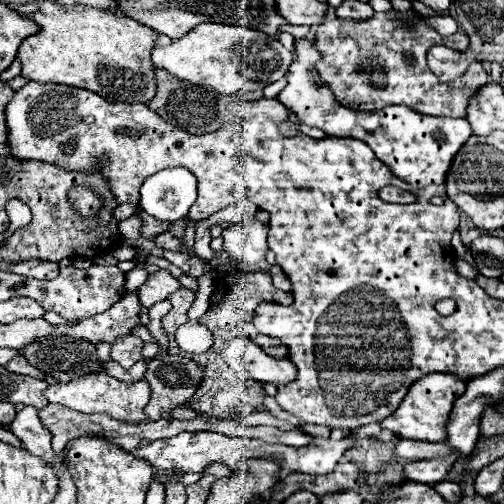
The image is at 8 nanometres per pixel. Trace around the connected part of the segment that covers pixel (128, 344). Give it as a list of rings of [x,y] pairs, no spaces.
[[[124,336],[124,340],[118,340],[114,346],[112,346],[112,360],[116,360],[120,366],[124,368],[130,368],[132,364],[136,364],[138,360],[144,360],[142,356],[142,348],[144,348],[144,342],[136,336]]]

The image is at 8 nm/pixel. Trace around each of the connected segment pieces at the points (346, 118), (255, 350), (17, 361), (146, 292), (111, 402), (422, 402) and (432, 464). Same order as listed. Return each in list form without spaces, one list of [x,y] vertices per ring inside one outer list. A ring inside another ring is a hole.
[[[294,38],[292,54],[294,60],[286,72],[288,84],[278,94],[278,100],[296,114],[300,124],[316,126],[328,136],[362,140],[392,170],[394,176],[410,182],[414,188],[444,182],[444,172],[448,172],[452,156],[456,150],[460,150],[460,144],[472,136],[472,128],[466,118],[420,116],[420,112],[412,112],[412,108],[404,106],[388,106],[380,112],[348,110],[334,100],[328,84],[318,84],[318,70],[314,66],[320,62],[322,52],[318,50],[316,42],[308,38]]]
[[[232,338],[228,342],[228,364],[232,364],[232,352],[240,354],[240,364],[258,382],[286,384],[296,378],[296,368],[288,358],[274,360],[250,338]]]
[[[24,356],[12,358],[12,360],[6,364],[6,368],[8,368],[10,372],[16,372],[16,374],[26,374],[26,376],[32,376],[32,378],[38,378],[38,380],[46,380],[46,374],[44,374],[42,370],[34,368]]]
[[[158,270],[148,276],[148,280],[138,288],[140,302],[144,308],[150,308],[152,304],[166,300],[170,294],[174,294],[182,284],[168,272],[168,270]]]
[[[96,372],[96,374],[76,376],[70,382],[54,382],[44,390],[44,396],[48,398],[48,402],[56,402],[56,404],[62,404],[62,406],[78,410],[78,412],[88,412],[88,414],[104,412],[104,414],[110,414],[116,420],[142,422],[142,420],[146,420],[144,406],[148,404],[150,388],[148,388],[146,380],[138,380],[138,382],[132,382],[132,384],[120,384],[104,372]]]
[[[442,372],[426,374],[412,384],[408,394],[400,402],[398,410],[392,416],[388,416],[380,426],[392,430],[400,438],[440,442],[446,438],[446,428],[448,428],[454,402],[464,394],[464,390],[466,390],[466,380],[458,378],[456,374],[442,374]]]
[[[452,456],[452,460],[422,460],[422,462],[408,462],[404,466],[404,480],[416,480],[416,482],[424,482],[424,484],[436,484],[444,478],[444,474],[448,472],[450,464],[456,460],[456,456]]]

